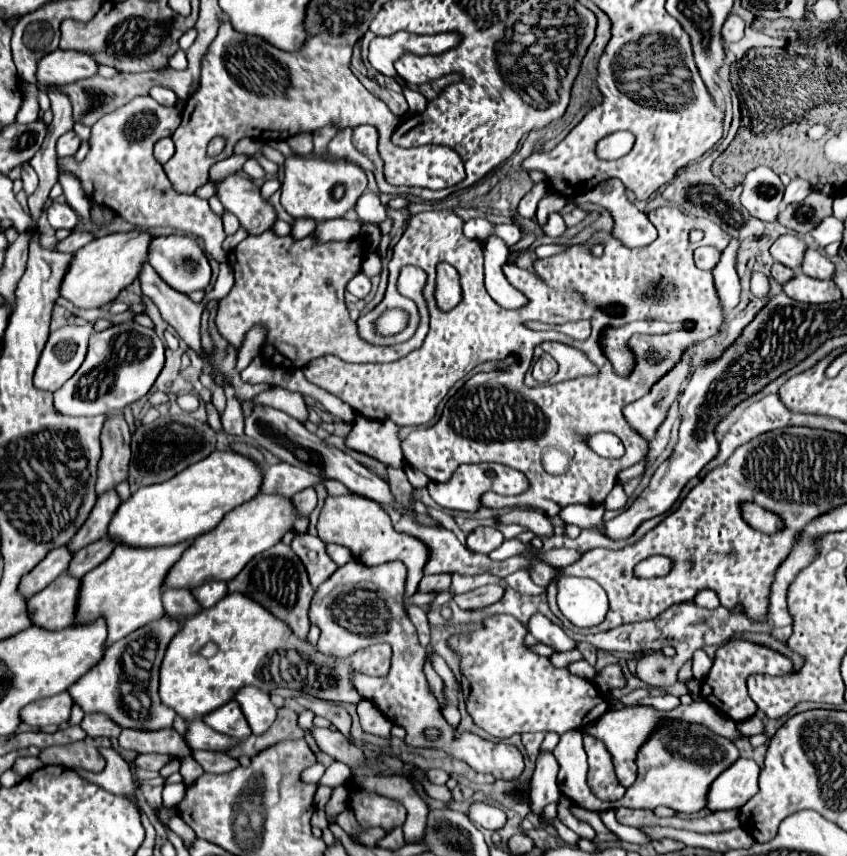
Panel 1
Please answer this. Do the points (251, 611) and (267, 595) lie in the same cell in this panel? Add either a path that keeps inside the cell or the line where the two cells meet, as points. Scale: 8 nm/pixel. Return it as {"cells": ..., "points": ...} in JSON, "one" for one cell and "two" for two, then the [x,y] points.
{"cells":"two","points":[[228,594],[241,593],[252,598],[257,604],[264,606],[275,618],[285,622],[293,631],[293,634],[297,635],[297,638],[307,639]]}

